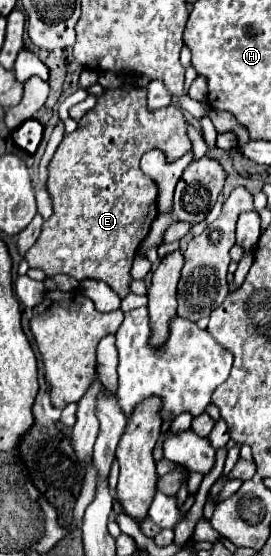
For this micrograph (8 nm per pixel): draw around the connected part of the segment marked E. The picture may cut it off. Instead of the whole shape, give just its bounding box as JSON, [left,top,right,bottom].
[25,87,191,299]

